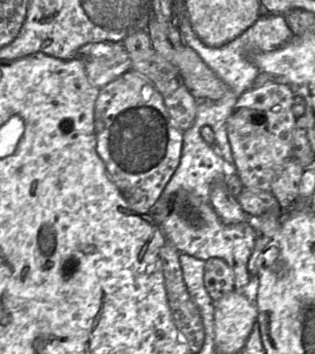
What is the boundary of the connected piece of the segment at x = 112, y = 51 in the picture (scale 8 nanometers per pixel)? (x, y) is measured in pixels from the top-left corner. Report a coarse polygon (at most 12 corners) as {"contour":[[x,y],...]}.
{"contour":[[96,42],[77,52],[99,89],[131,69],[122,42]]}

